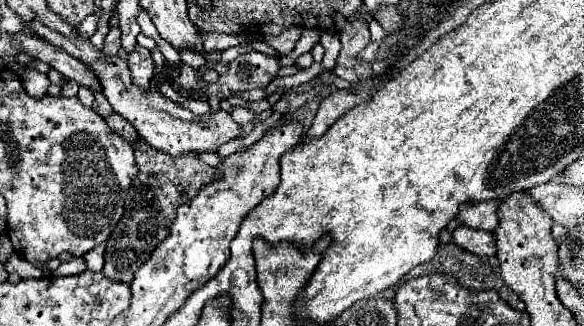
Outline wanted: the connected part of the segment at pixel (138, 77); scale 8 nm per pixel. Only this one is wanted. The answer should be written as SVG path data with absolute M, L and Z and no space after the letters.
M136 44L134 50L128 52L128 68L132 72L134 84L140 84L142 88L150 86L152 72L154 72L154 60L150 56L150 50Z

